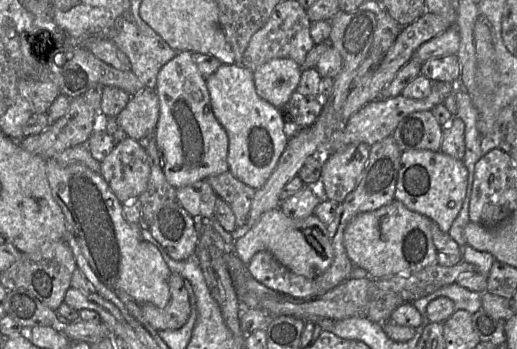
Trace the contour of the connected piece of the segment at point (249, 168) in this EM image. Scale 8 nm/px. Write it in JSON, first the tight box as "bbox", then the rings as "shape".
{"bbox":[206,64,291,190],"shape":[[[222,64],[206,79],[206,84],[214,116],[228,135],[229,171],[255,190],[261,188],[276,167],[291,135],[279,108],[257,94],[253,71],[241,64]]]}

